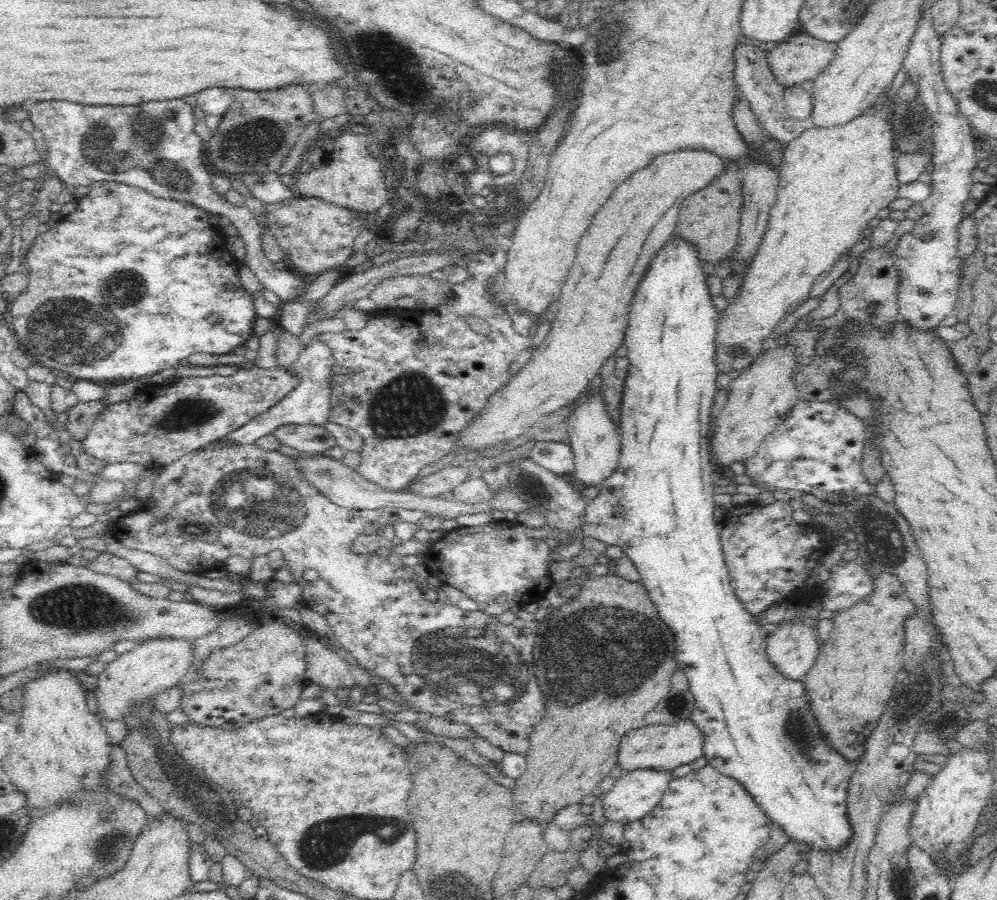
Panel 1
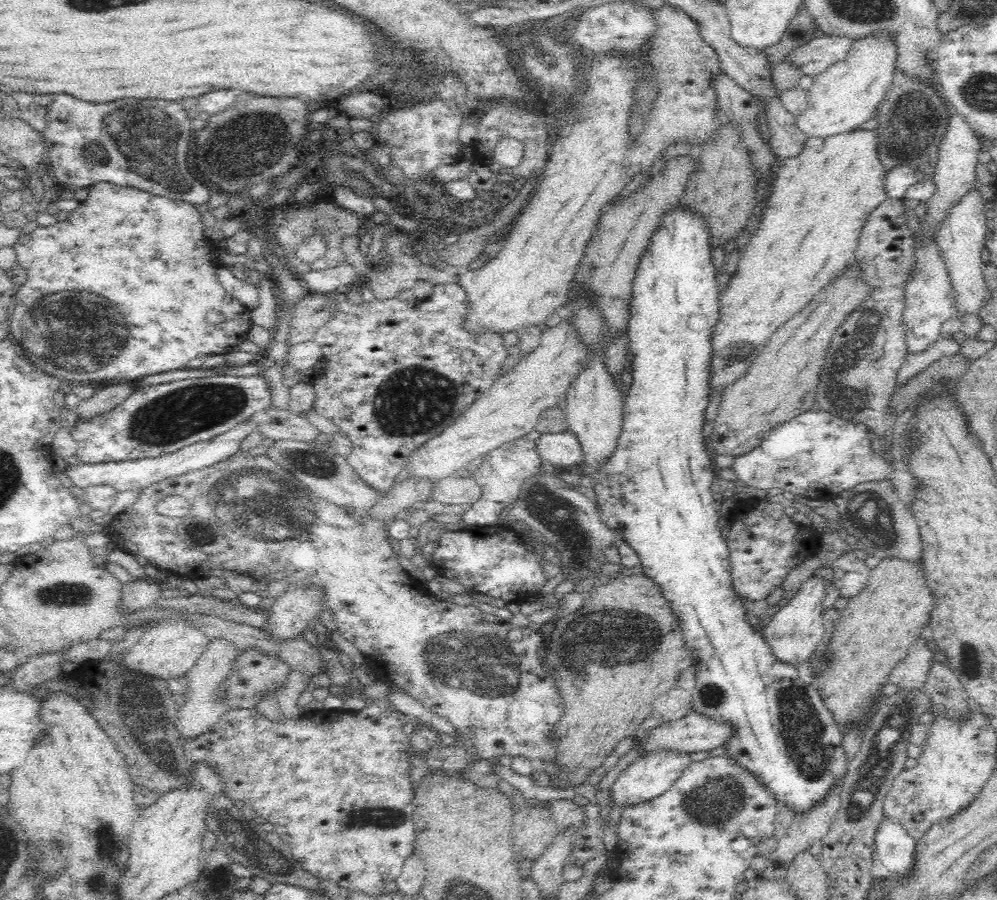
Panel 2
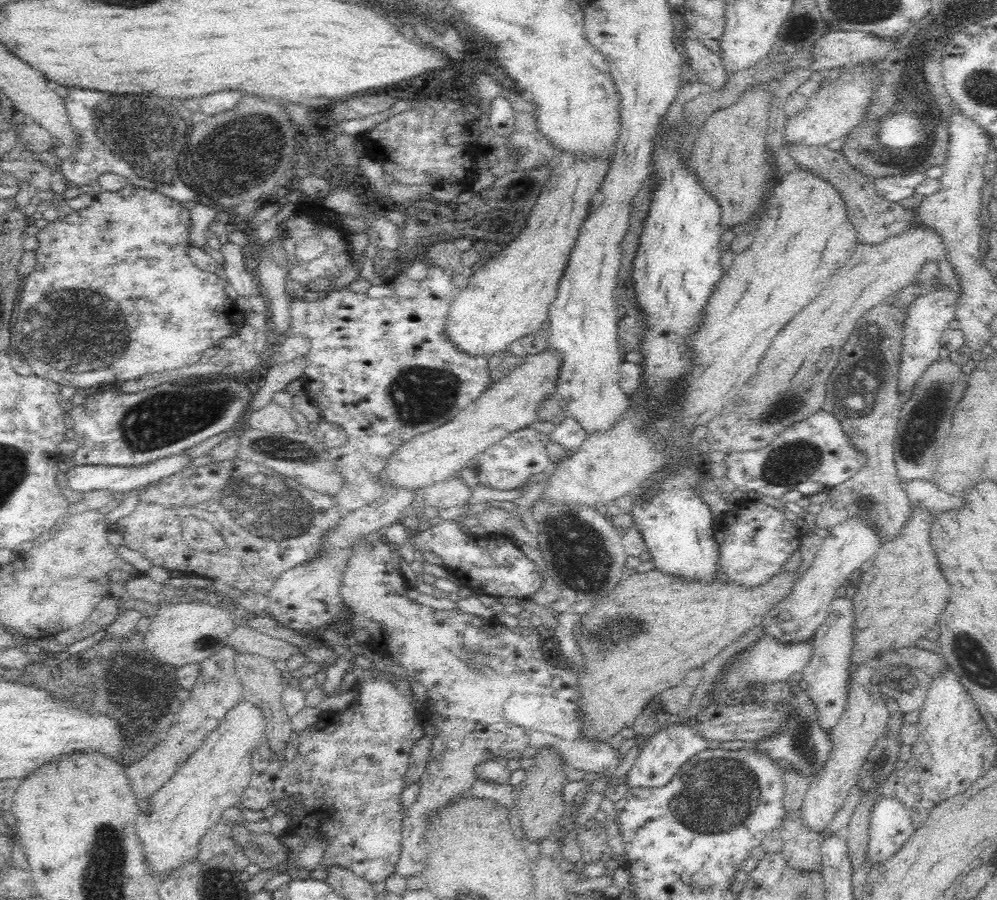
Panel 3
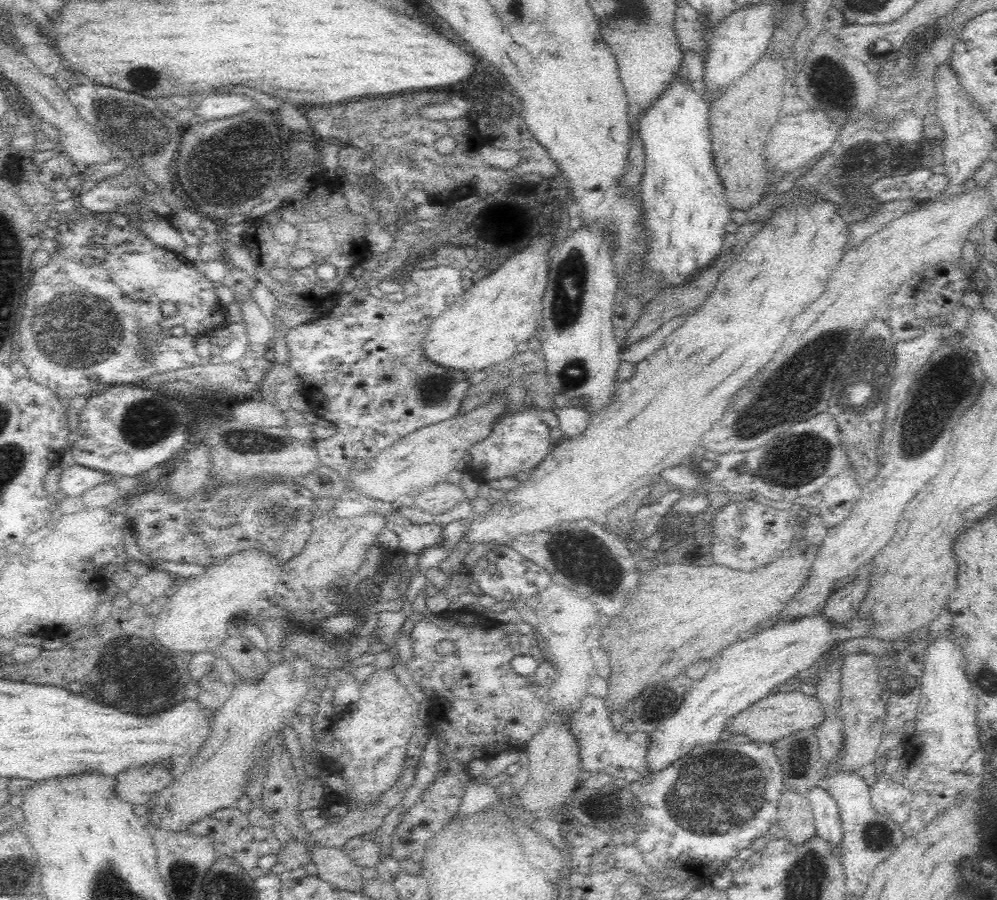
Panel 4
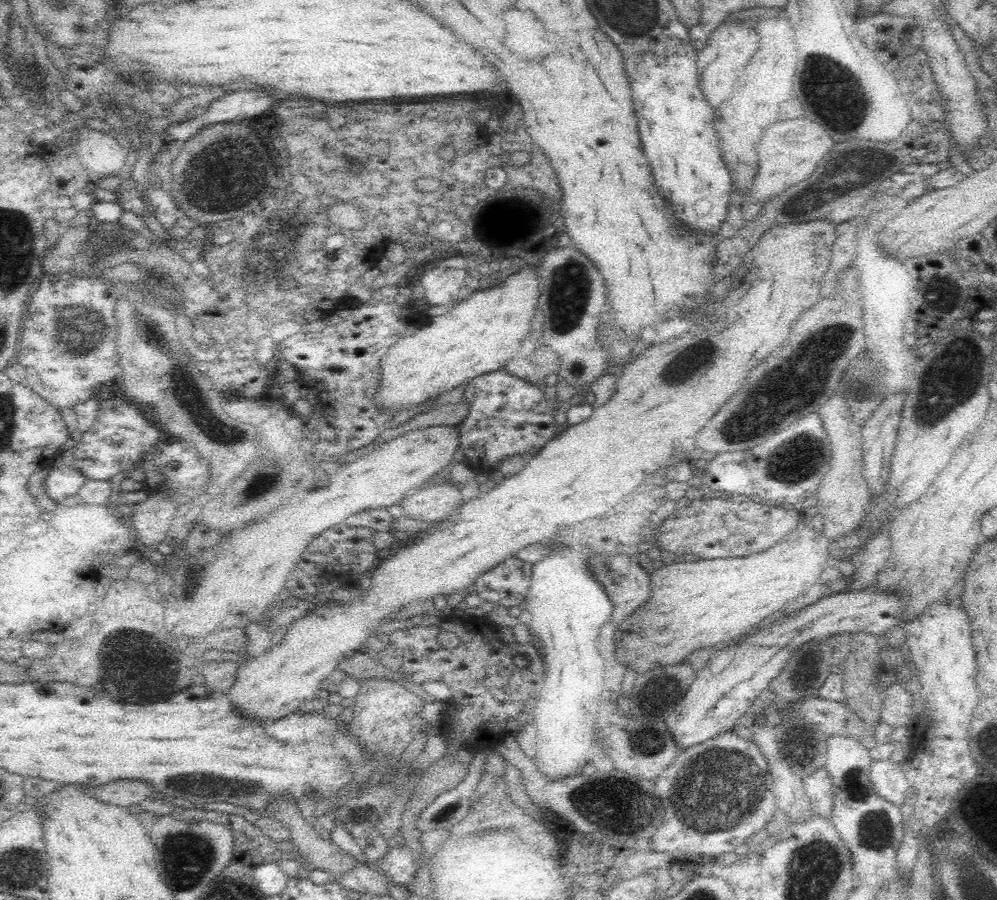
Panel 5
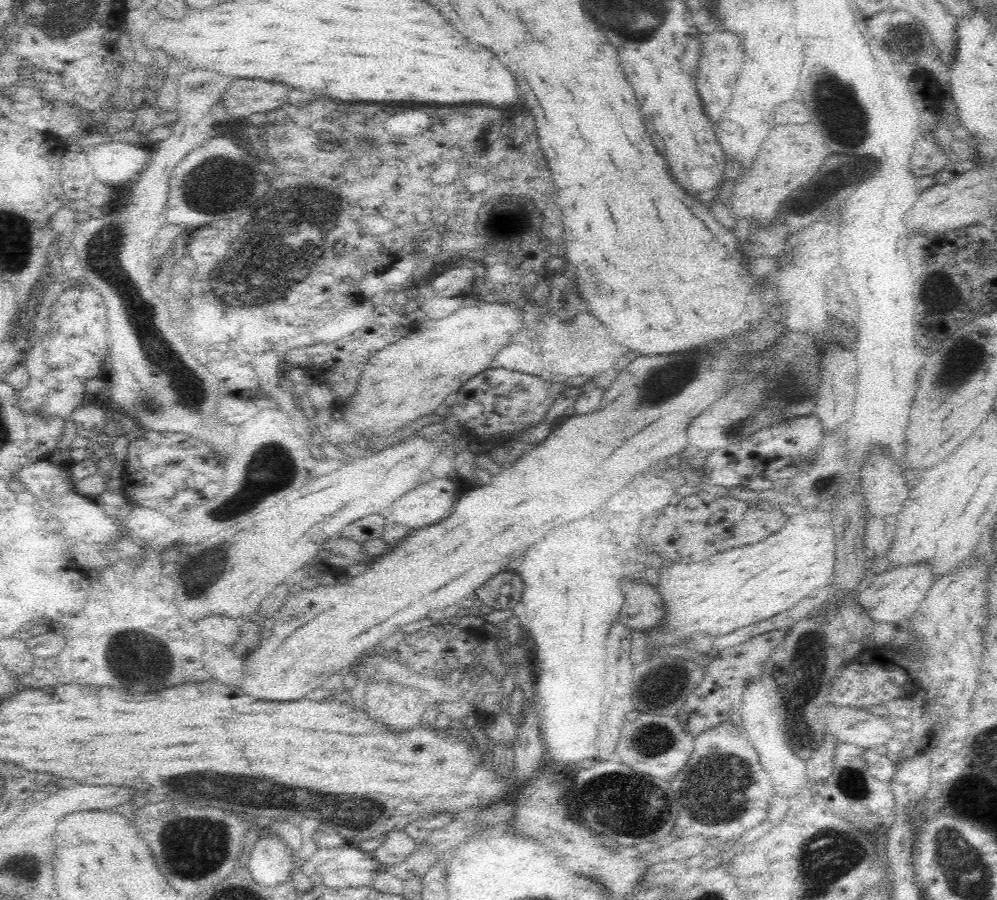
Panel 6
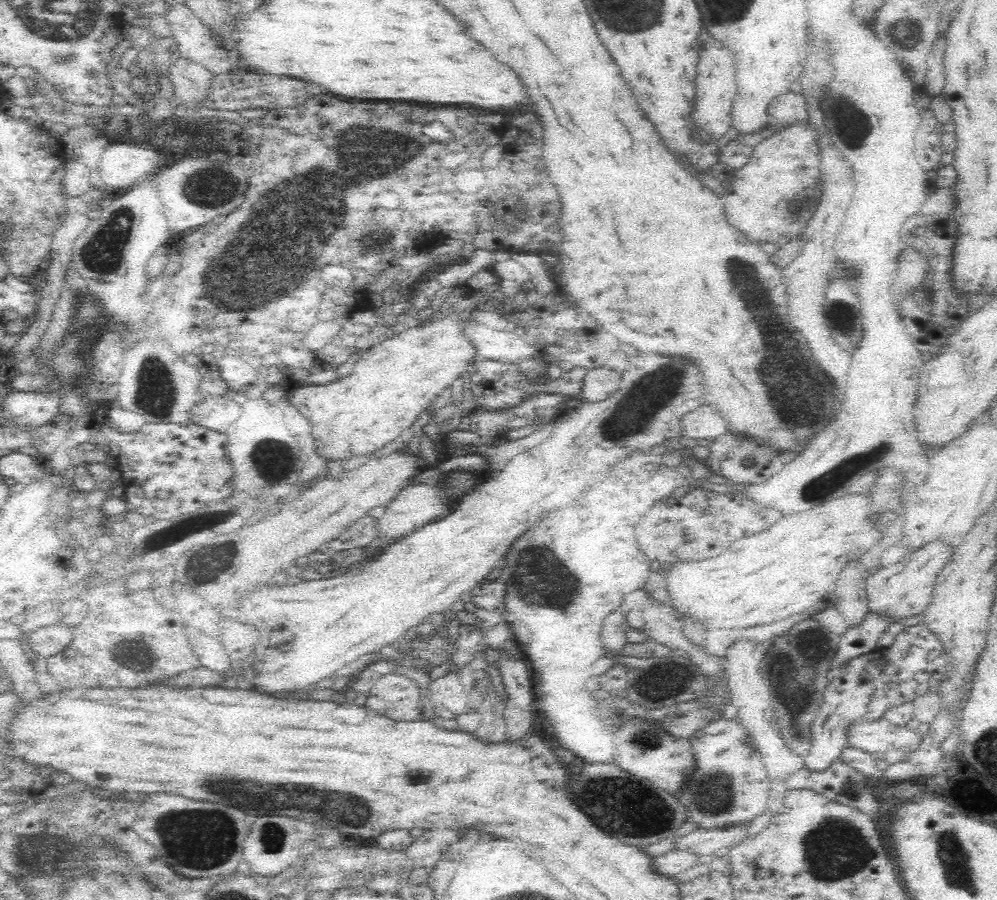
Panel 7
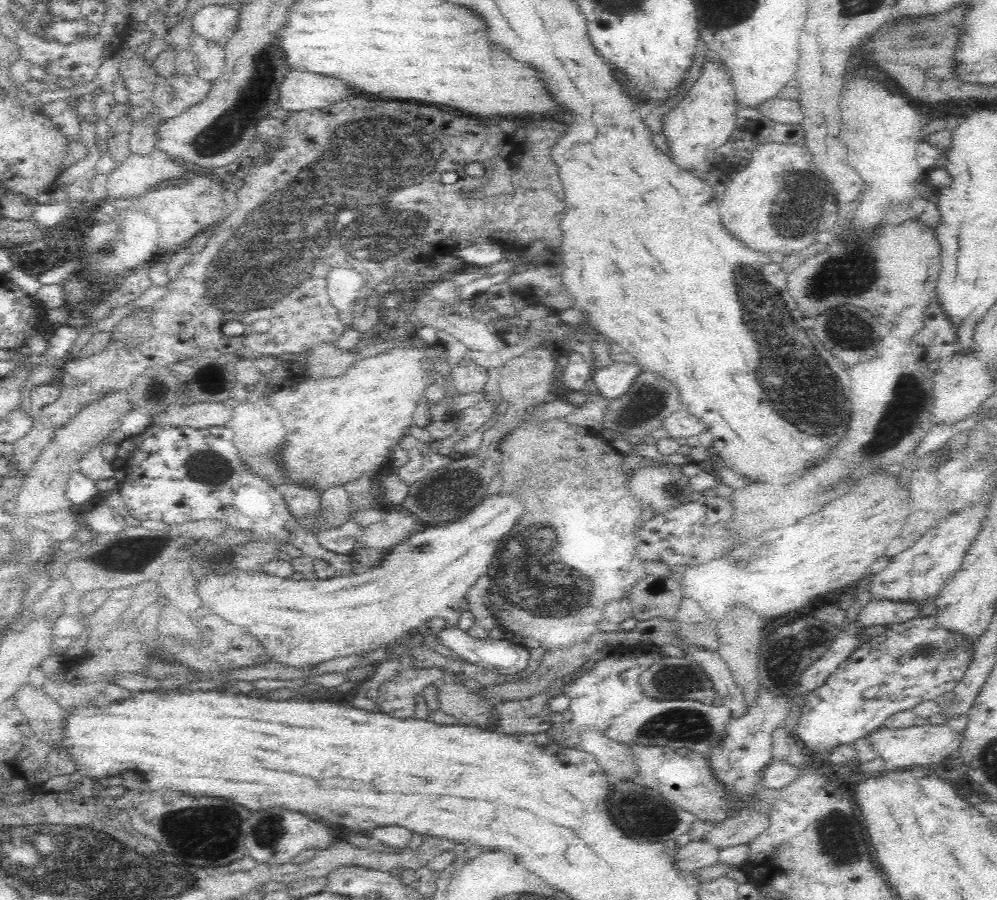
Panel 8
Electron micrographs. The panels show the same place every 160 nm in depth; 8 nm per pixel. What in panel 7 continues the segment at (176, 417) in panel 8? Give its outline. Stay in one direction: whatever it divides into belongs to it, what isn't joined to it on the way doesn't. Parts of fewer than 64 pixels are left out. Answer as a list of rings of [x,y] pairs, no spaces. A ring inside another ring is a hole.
[[[214,394],[196,408],[192,408],[192,421],[216,432],[226,432],[234,416],[239,413],[239,401],[235,396]]]

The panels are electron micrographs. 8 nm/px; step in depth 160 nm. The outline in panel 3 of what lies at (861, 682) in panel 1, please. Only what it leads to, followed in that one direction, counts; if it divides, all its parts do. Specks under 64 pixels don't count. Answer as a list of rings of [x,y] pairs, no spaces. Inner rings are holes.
[[[926,508],[924,514],[912,514],[900,536],[896,536],[892,542],[884,540],[884,546],[872,560],[872,566],[863,573],[858,590],[852,598],[855,625],[850,674],[863,663],[878,668],[883,653],[914,645],[918,638],[924,637],[926,630],[930,630],[930,626],[936,624],[940,616],[938,612],[944,610],[950,596],[950,584],[944,580],[930,546],[932,518],[932,512]],[[912,608],[914,612],[930,614],[914,614]]]

